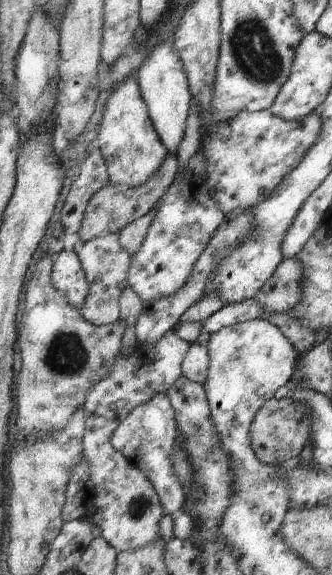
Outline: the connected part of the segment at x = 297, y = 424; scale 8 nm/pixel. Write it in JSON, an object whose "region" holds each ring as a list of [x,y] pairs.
{"region":[[[288,395],[282,399],[269,399],[253,417],[250,435],[256,458],[267,466],[281,466],[285,460],[298,456],[310,434],[310,420],[301,403]]]}

